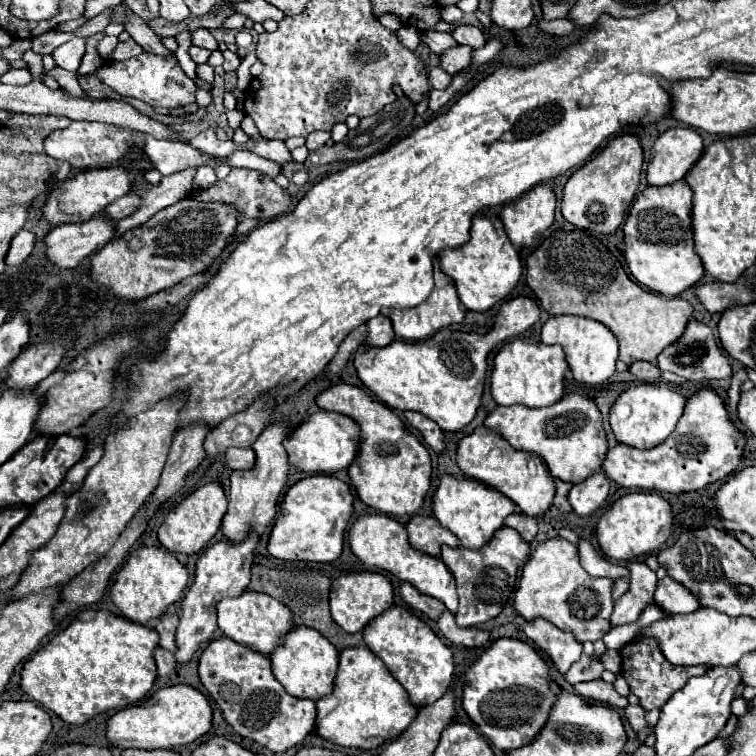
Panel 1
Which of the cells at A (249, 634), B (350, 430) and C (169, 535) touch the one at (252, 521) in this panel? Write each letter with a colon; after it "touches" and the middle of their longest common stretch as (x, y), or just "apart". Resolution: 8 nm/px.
A: apart
B: touches (285, 447)
C: touches (225, 513)

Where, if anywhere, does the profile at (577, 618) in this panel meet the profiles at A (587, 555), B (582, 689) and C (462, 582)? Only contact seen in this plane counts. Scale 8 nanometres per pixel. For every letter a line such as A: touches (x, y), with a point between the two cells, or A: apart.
A: touches (586, 570)
B: apart
C: touches (519, 573)

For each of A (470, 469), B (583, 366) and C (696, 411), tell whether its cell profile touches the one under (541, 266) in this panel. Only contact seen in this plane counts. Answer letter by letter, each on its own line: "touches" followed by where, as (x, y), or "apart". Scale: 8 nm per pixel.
A: apart
B: touches (599, 322)
C: apart

